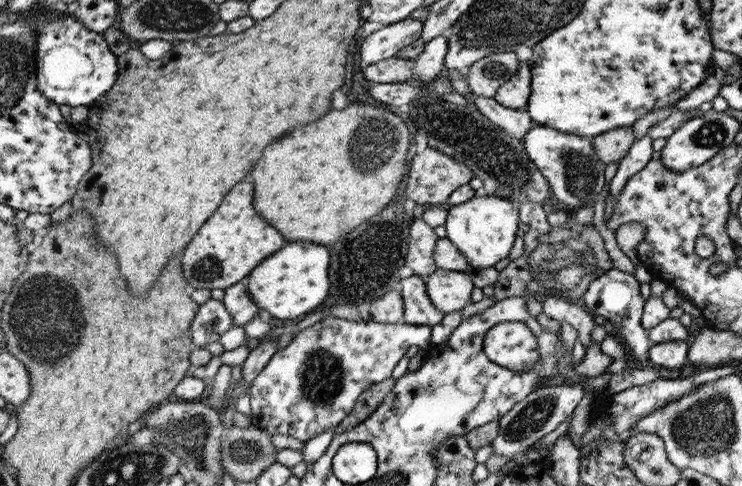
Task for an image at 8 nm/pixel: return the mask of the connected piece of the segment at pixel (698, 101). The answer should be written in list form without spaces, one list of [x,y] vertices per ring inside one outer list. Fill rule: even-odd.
[[[711,57],[710,66],[706,66],[706,78],[704,78],[704,82],[697,88],[694,88],[685,98],[682,98],[676,108],[686,113],[688,110],[696,110],[696,108],[705,102],[714,102],[716,98],[719,98],[722,88],[721,82],[725,74],[726,73],[714,63]]]

